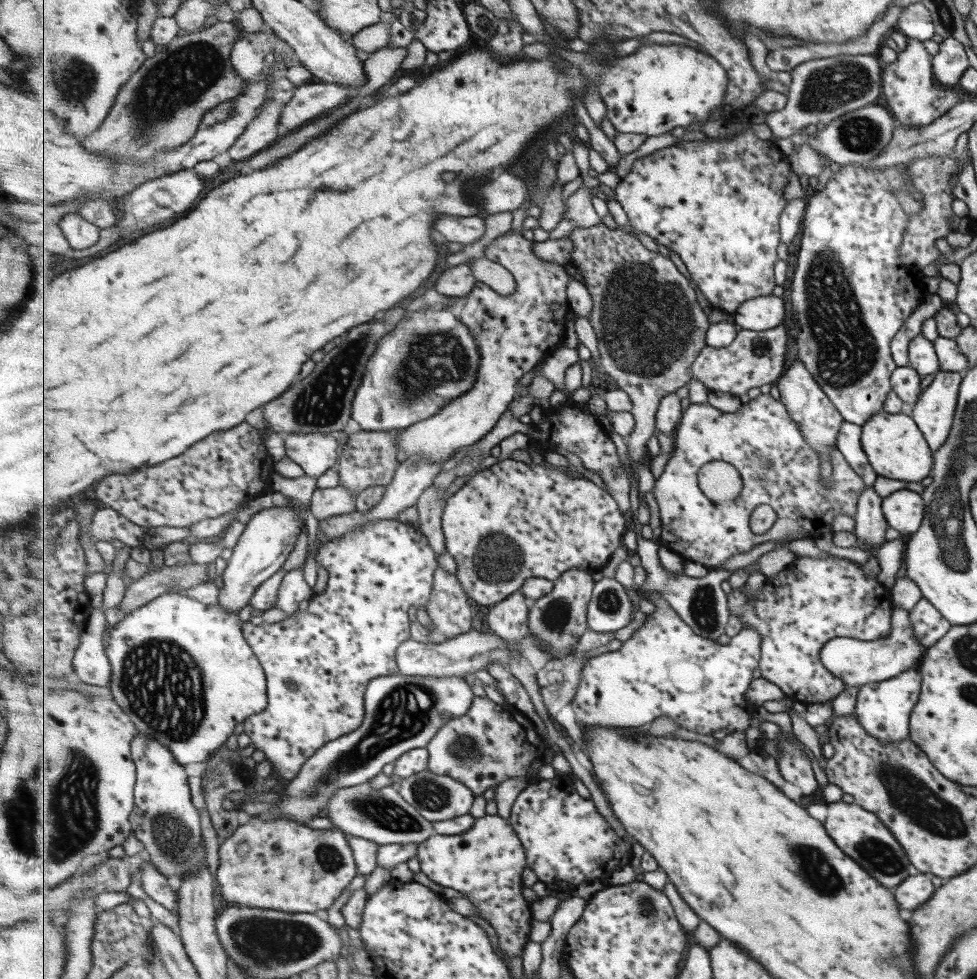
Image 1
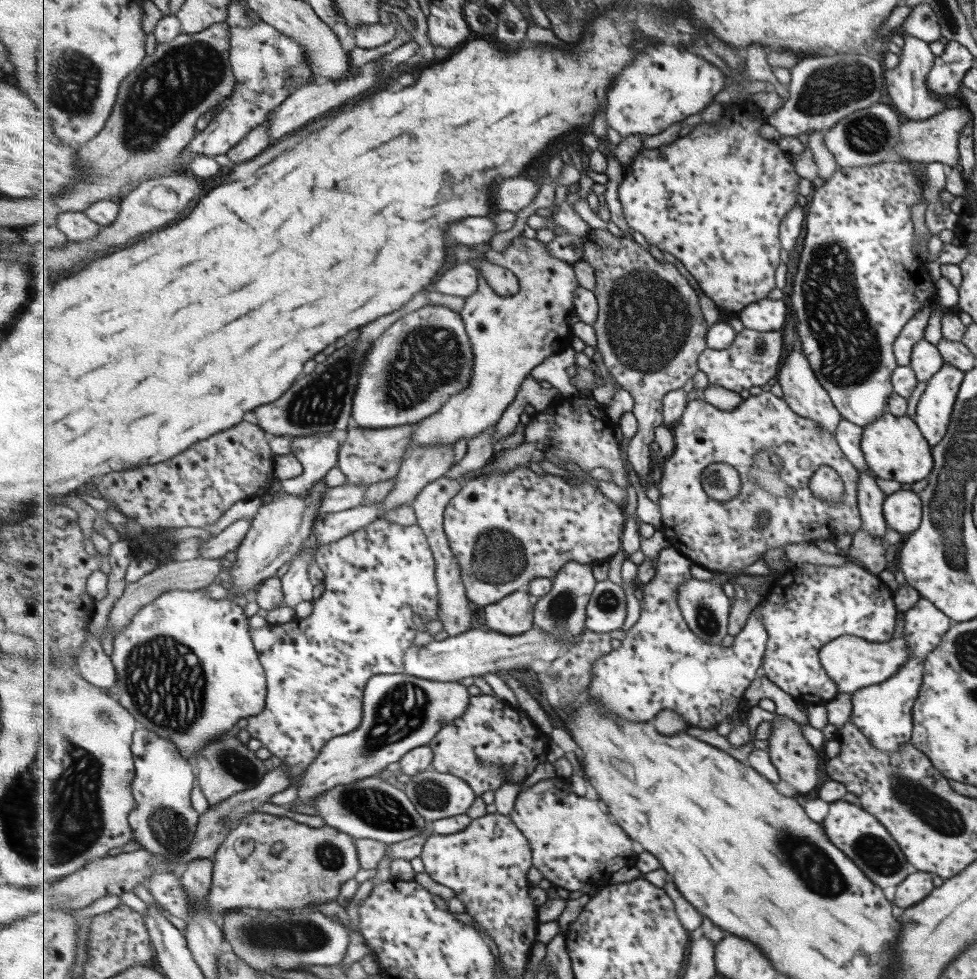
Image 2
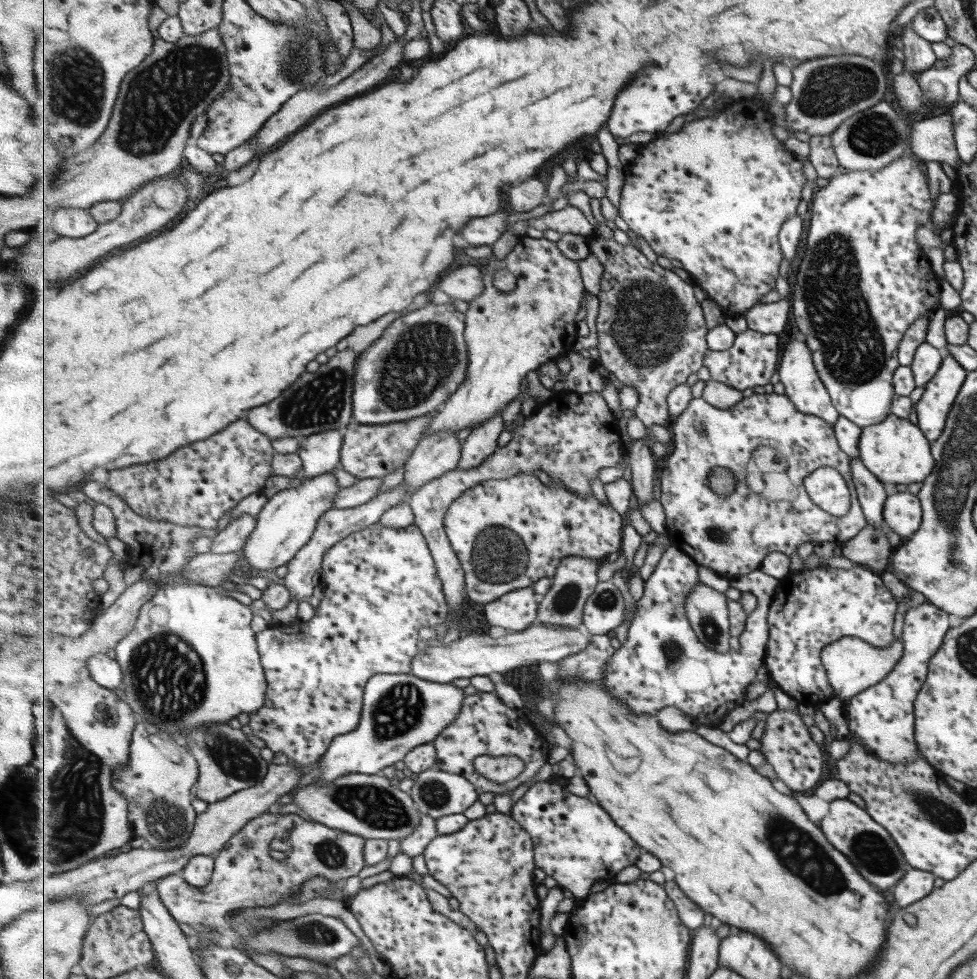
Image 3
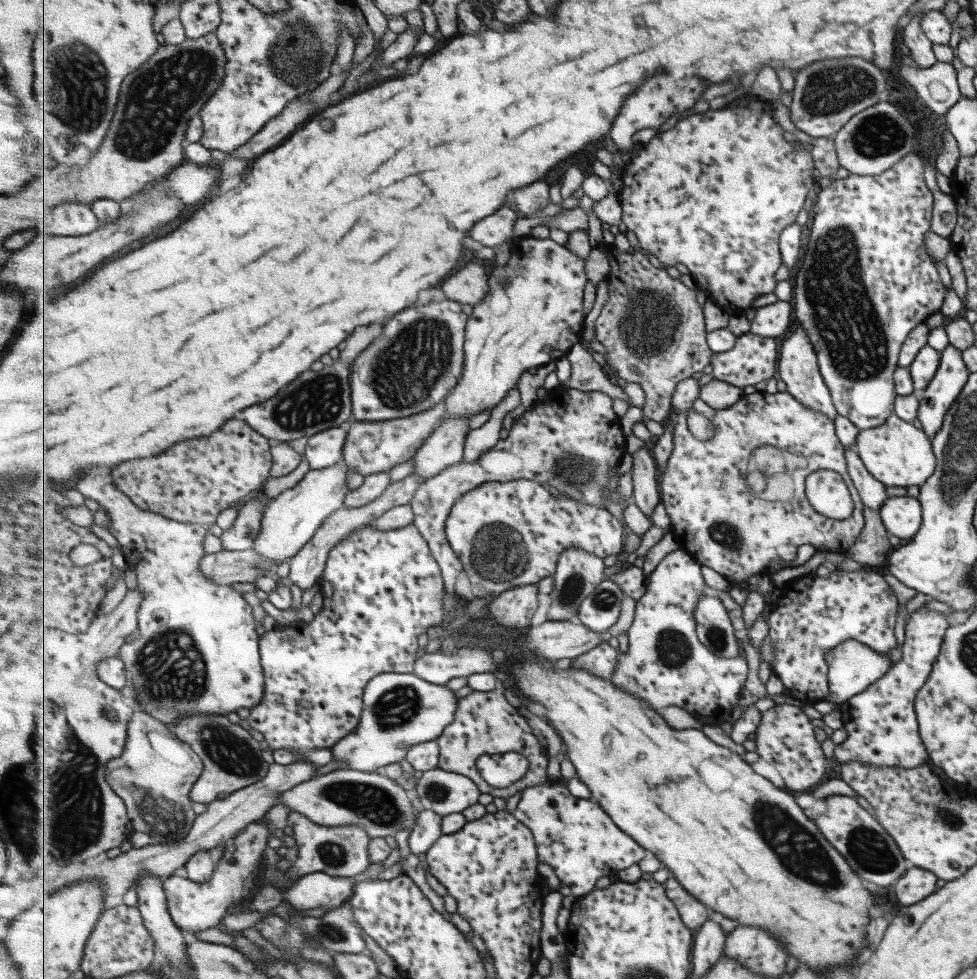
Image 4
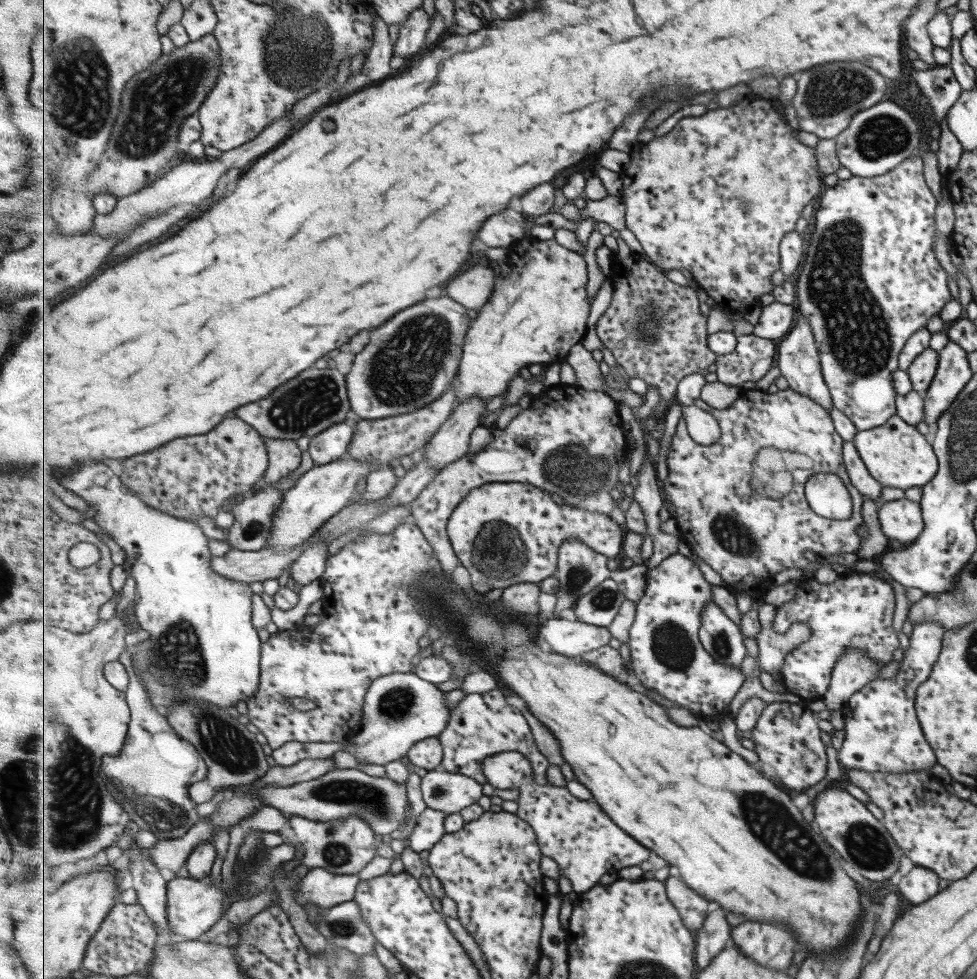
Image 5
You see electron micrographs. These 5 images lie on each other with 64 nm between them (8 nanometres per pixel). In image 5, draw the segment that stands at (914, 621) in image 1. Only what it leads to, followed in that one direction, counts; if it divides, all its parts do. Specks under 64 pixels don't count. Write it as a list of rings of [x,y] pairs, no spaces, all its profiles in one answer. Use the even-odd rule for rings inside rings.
[[[937,621],[913,623],[909,644],[903,654],[905,670],[898,670],[895,677],[875,679],[859,688],[849,697],[849,718],[843,720],[844,739],[836,751],[838,764],[846,769],[855,768],[873,772],[902,773],[929,770],[935,762],[933,750],[923,738],[914,710],[914,694],[917,686],[930,673],[941,649],[943,625]]]

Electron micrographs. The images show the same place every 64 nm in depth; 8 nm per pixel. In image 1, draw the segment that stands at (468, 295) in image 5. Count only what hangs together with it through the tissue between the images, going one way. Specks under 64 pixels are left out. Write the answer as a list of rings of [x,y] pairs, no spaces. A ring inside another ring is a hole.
[[[465,262],[447,268],[434,288],[447,297],[462,297],[468,296],[469,292],[475,288],[475,282],[477,278],[475,278],[471,263]]]

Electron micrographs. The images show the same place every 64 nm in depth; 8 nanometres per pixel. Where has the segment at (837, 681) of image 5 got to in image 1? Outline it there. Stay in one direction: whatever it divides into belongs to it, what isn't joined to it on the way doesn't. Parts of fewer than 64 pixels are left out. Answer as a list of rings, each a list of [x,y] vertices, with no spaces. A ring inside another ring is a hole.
[[[893,606],[890,631],[885,637],[874,641],[845,637],[832,638],[820,651],[820,659],[825,669],[835,677],[843,679],[844,688],[849,688],[849,686],[860,687],[869,683],[878,683],[901,674],[903,670],[917,667],[924,658],[925,652],[926,648],[913,635],[908,610]]]

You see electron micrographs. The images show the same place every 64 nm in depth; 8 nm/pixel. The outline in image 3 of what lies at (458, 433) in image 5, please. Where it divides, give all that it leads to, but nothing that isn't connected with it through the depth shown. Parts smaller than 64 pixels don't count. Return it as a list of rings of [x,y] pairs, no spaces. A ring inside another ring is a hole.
[[[439,432],[421,439],[413,455],[404,464],[404,482],[412,495],[427,482],[456,468],[461,460],[458,432]]]

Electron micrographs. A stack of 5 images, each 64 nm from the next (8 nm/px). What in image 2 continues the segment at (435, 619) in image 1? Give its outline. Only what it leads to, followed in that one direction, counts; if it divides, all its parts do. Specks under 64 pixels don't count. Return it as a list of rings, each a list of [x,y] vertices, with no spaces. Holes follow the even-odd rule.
[[[444,477],[438,478],[437,480],[435,480],[435,482],[431,482],[431,484],[428,484],[423,490],[421,490],[421,494],[419,494],[419,496],[417,496],[417,498],[415,498],[415,500],[413,500],[413,504],[412,504],[412,507],[415,509],[417,519],[418,519],[417,525],[424,531],[424,534],[428,536],[428,541],[430,542],[430,547],[432,548],[432,552],[434,553],[435,558],[436,558],[436,576],[437,576],[436,580],[438,583],[438,594],[439,594],[439,596],[438,596],[439,621],[442,623],[442,625],[444,627],[442,634],[436,638],[439,638],[441,636],[452,637],[452,636],[457,636],[457,635],[463,634],[464,632],[467,632],[470,630],[469,628],[471,628],[471,620],[473,620],[473,610],[471,610],[471,601],[468,598],[468,595],[466,594],[466,587],[465,587],[465,584],[463,583],[463,580],[462,580],[463,572],[462,572],[462,569],[460,568],[460,565],[458,564],[458,562],[456,560],[456,557],[453,555],[452,548],[449,545],[448,536],[444,530],[444,514],[445,514],[446,509],[449,506],[449,503],[453,500],[453,497],[456,497],[457,493],[459,493],[459,491],[461,491],[461,489],[463,489],[463,486],[465,486],[465,484],[467,484],[467,482],[469,482],[469,479],[465,479],[460,482],[459,482],[459,479],[460,478],[455,478],[455,479],[448,479],[446,477],[445,478]]]

